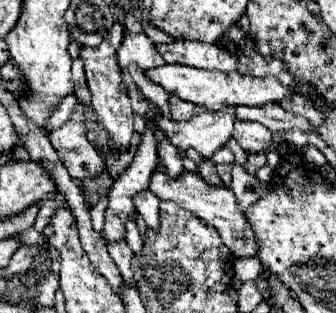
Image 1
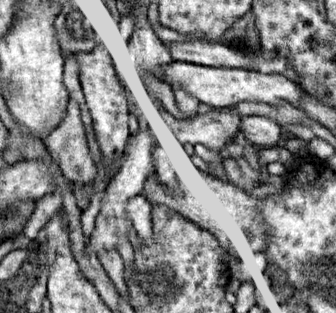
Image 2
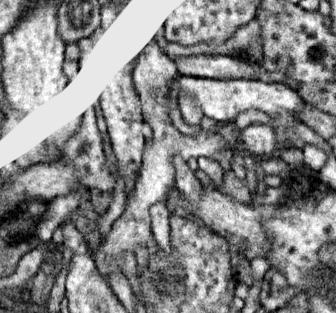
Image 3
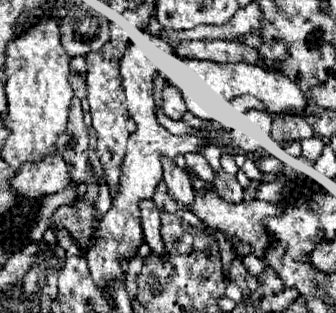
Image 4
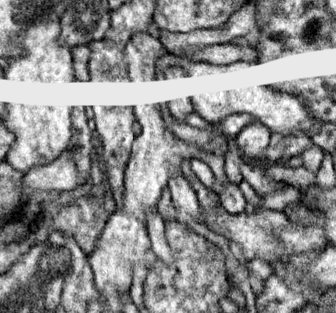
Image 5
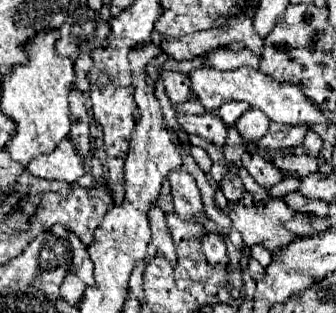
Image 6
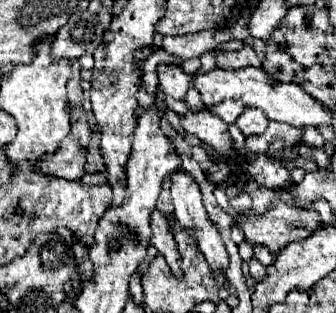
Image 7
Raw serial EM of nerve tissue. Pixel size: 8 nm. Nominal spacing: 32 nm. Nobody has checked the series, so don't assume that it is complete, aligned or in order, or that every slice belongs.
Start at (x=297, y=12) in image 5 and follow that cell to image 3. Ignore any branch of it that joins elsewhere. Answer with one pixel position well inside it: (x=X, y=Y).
(x=330, y=76)

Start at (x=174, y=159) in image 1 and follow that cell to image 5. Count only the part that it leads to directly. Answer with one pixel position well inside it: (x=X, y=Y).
(x=186, y=205)

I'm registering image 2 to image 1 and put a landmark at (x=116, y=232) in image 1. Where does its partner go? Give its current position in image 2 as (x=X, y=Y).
(x=105, y=238)

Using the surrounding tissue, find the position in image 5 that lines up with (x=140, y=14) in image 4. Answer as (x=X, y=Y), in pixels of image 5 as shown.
(x=136, y=11)

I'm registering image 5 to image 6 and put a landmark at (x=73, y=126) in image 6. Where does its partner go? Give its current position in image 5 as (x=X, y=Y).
(x=74, y=137)

